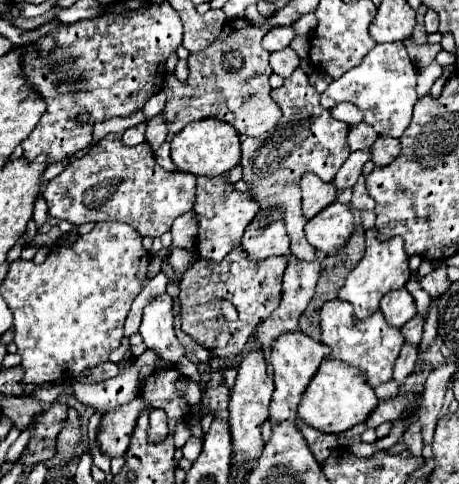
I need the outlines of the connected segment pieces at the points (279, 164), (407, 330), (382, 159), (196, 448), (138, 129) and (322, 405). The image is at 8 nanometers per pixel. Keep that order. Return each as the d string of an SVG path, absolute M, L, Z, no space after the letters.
M298 68L290 78L286 78L282 88L272 90L272 100L282 108L280 126L272 132L266 132L258 138L242 136L242 166L244 166L244 182L254 186L252 196L258 200L262 208L284 206L284 222L288 236L292 240L290 252L292 256L314 262L318 260L316 248L312 248L304 236L304 226L308 218L302 214L300 204L300 176L304 172L314 172L324 182L334 180L336 172L350 156L350 148L346 142L350 126L332 118L330 110L322 108L320 94L308 82L308 76Z
M418 314L402 326L402 334L404 334L406 342L412 342L412 344L420 344L422 332L424 332L424 318L420 318Z
M380 136L380 138L372 144L370 150L372 150L372 156L374 156L374 164L376 164L376 166L388 166L388 164L392 164L392 160L396 160L396 156L400 154L400 140Z
M190 438L188 442L186 442L186 446L182 448L182 454L184 454L184 458L188 458L190 462L194 462L198 456L200 456L200 452L202 452L202 438Z
M146 122L140 124L140 126L134 126L134 128L128 128L124 134L122 134L122 140L124 144L128 146L136 146L136 144L142 144L146 138L144 138L144 132L146 132Z
M324 360L320 372L312 378L308 392L304 392L304 400L300 402L298 416L312 428L320 428L320 432L342 434L352 426L366 422L366 418L372 414L376 404L378 404L376 392L372 386L368 386L362 370L352 368L350 364L340 360Z

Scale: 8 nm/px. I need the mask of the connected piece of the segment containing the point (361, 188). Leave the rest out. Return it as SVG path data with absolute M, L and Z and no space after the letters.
M364 176L358 178L358 182L354 184L354 194L352 194L352 200L350 200L350 206L356 208L356 210L374 210L374 200L370 198L366 186L364 186Z

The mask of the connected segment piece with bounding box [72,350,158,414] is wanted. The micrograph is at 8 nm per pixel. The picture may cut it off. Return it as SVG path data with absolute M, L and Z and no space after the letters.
M146 350L142 356L138 356L138 360L132 362L130 368L124 368L118 376L104 380L104 382L96 382L96 384L80 384L74 382L74 396L78 400L84 400L84 404L92 406L98 412L108 412L114 410L118 406L122 406L126 400L134 400L138 396L138 388L136 388L136 378L142 366L146 364L154 364L158 360L158 354Z

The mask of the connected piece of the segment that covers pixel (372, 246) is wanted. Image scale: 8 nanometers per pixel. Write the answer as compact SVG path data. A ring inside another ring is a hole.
M370 228L366 230L366 254L360 260L360 264L348 274L344 288L338 292L338 298L354 306L356 320L364 320L378 310L384 294L404 288L408 280L410 280L410 270L408 270L408 254L404 252L404 240L396 236L380 242L376 238L376 228Z

